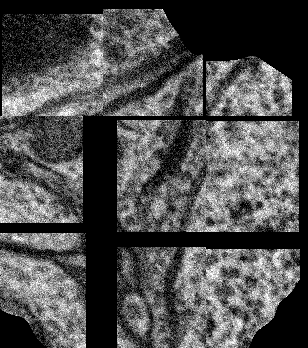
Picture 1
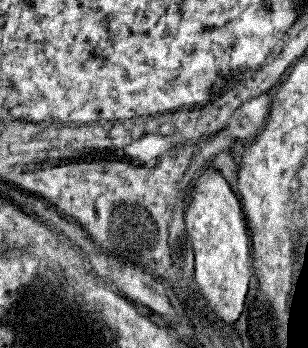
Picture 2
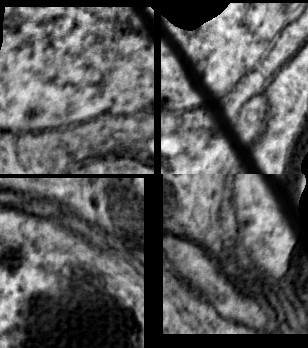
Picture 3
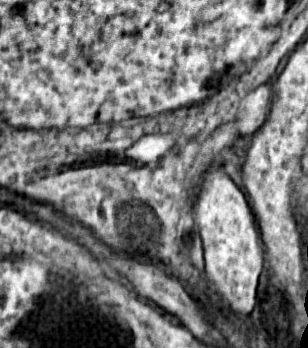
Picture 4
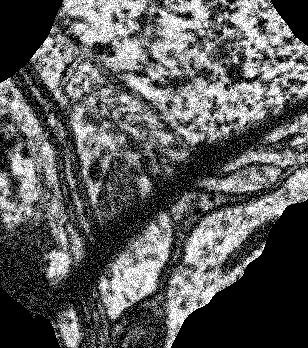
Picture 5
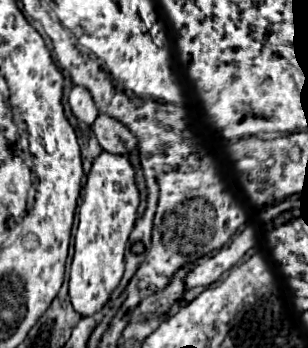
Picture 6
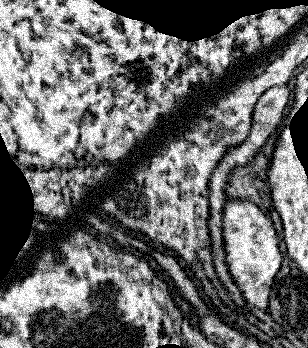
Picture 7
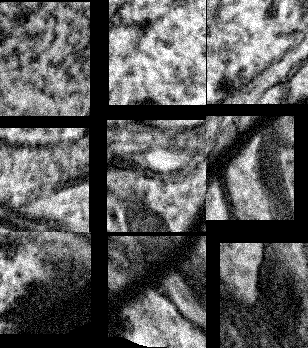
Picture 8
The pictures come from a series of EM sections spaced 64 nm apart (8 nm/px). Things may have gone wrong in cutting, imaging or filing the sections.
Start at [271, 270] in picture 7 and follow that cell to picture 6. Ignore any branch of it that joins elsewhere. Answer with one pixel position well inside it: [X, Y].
[107, 211]

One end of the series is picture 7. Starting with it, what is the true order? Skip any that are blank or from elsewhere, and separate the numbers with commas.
7, 5, 3, 8, 4, 2, 1, 6

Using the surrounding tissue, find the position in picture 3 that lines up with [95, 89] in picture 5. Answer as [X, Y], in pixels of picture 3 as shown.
[56, 150]

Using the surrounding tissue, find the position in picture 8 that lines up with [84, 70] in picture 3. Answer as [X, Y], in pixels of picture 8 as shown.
[66, 80]

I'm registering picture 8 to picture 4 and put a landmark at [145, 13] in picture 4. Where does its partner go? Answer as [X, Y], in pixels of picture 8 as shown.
[157, 6]

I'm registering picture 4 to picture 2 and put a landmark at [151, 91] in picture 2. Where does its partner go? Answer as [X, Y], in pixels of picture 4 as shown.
[147, 91]

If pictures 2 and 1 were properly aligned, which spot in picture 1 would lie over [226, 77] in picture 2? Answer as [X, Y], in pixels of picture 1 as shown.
[181, 317]

